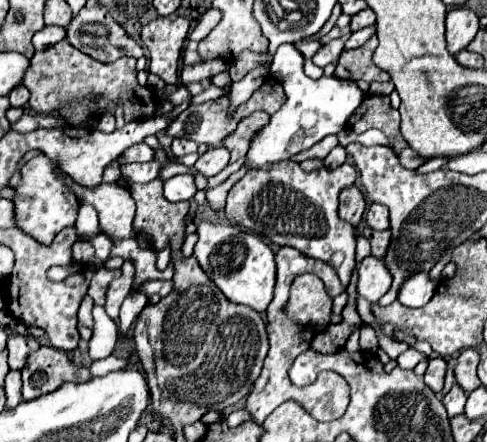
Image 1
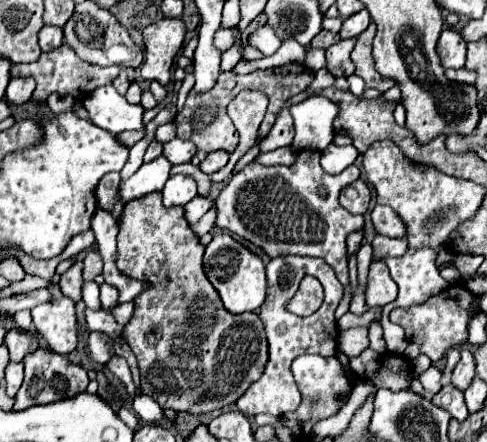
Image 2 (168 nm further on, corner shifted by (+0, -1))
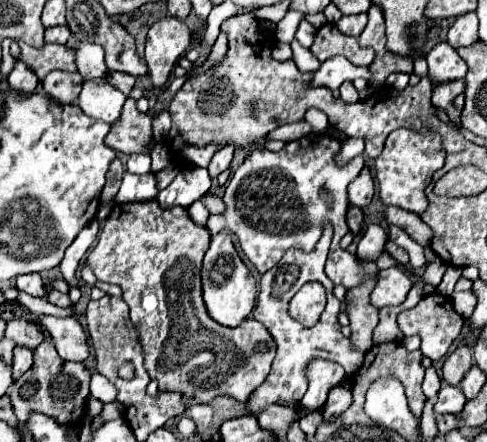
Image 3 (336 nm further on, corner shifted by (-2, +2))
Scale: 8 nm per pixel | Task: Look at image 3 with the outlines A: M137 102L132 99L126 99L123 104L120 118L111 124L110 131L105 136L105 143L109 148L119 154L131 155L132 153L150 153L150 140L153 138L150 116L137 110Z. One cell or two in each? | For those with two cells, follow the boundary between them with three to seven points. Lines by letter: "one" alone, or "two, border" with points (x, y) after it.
A: one

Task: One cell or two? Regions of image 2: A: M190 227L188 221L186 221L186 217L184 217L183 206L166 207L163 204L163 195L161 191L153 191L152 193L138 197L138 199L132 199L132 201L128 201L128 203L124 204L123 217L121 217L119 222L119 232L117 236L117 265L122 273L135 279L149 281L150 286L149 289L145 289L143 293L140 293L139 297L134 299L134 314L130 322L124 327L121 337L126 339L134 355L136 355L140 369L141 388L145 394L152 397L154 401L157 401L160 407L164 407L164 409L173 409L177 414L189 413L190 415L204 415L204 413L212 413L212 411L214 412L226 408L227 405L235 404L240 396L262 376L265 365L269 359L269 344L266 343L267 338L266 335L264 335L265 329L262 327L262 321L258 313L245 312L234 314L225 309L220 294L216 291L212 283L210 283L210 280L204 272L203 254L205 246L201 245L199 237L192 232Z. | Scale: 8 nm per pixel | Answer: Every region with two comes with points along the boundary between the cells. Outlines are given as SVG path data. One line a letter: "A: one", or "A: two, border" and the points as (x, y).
A: one

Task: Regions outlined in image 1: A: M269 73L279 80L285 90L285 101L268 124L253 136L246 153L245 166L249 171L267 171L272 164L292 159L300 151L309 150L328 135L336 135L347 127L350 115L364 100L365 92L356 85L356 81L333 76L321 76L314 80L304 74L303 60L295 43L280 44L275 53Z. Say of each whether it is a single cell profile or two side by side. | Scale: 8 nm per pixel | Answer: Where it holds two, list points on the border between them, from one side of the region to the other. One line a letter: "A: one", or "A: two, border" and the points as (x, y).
A: one

